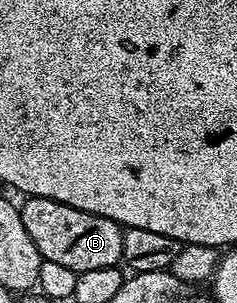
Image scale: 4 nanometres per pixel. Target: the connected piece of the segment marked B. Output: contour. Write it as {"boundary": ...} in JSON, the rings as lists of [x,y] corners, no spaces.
{"boundary":[[[29,196],[19,205],[22,226],[30,234],[34,246],[38,246],[41,261],[58,262],[76,272],[102,270],[106,266],[117,267],[123,261],[122,234],[124,228],[102,214],[90,214],[86,210],[74,210],[54,198]]]}

